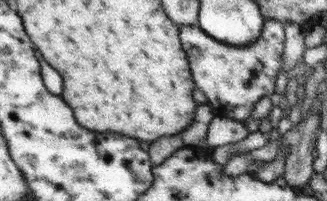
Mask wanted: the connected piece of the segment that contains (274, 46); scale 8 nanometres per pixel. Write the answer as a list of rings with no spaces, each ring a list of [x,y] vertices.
[[[265,19],[261,37],[244,46],[232,46],[209,37],[198,25],[182,25],[179,37],[187,52],[192,80],[208,98],[216,117],[242,121],[248,118],[254,104],[264,96],[273,96],[276,78],[281,70],[285,47],[285,26]]]

